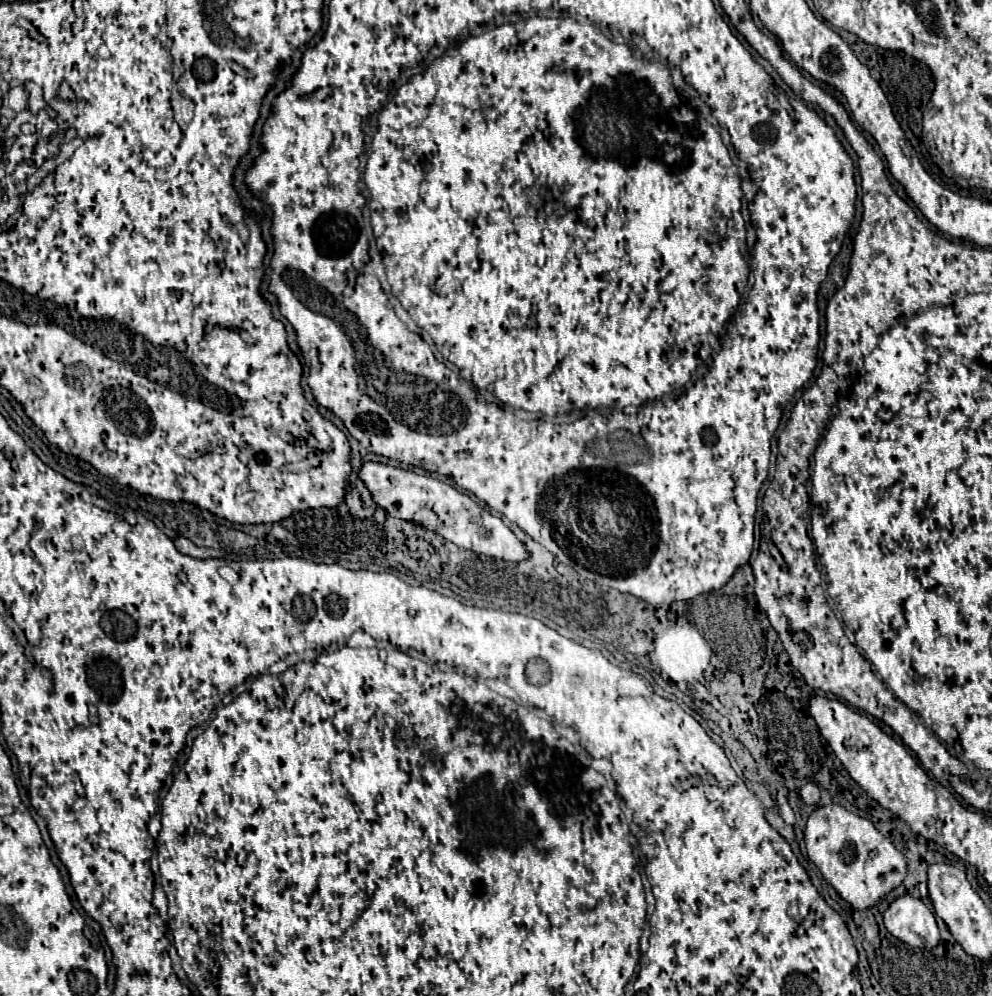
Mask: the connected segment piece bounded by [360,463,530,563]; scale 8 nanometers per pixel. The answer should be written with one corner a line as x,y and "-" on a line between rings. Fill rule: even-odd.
364,463
360,469
364,485
370,489
374,501
392,517
420,523
428,531
442,535
446,541
488,557
498,557
504,561
524,561
530,557
524,543
510,531
510,527
496,515
482,509
472,497
446,485
430,475
420,475
410,469
386,465
386,463

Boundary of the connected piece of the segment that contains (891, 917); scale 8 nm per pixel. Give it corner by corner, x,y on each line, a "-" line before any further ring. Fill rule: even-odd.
916,897
896,899
884,913
886,929
902,943
916,949
934,949
940,943
940,929
934,913

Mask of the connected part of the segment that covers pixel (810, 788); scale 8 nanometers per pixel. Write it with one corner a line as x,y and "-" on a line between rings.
806,783
806,785
800,789
800,797
804,799
804,803
816,805
816,803
820,801
820,789
818,789
814,783

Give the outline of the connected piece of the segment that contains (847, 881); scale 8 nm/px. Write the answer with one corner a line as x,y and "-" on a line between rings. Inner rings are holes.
842,805
816,807
804,831
806,851
810,861
816,863
822,877
836,889
836,893
852,907
866,911
878,905
884,895
902,885
906,877
906,857
886,839
868,819
846,811

